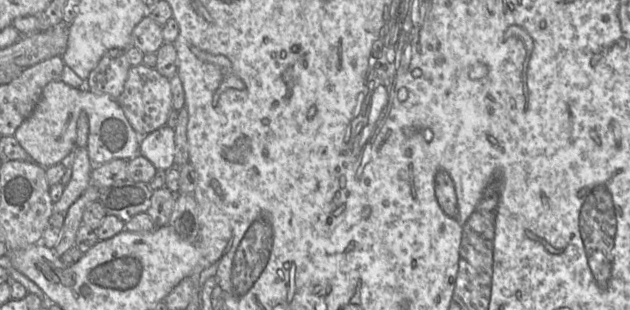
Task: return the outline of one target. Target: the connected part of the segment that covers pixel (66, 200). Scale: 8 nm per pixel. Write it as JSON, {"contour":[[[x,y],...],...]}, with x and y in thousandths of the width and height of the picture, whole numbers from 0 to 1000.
{"contour":[[[124,471],[97,526],[105,542],[95,584],[103,603],[97,639],[84,655],[84,684],[103,690],[144,594],[149,532],[141,513],[138,477]]]}

